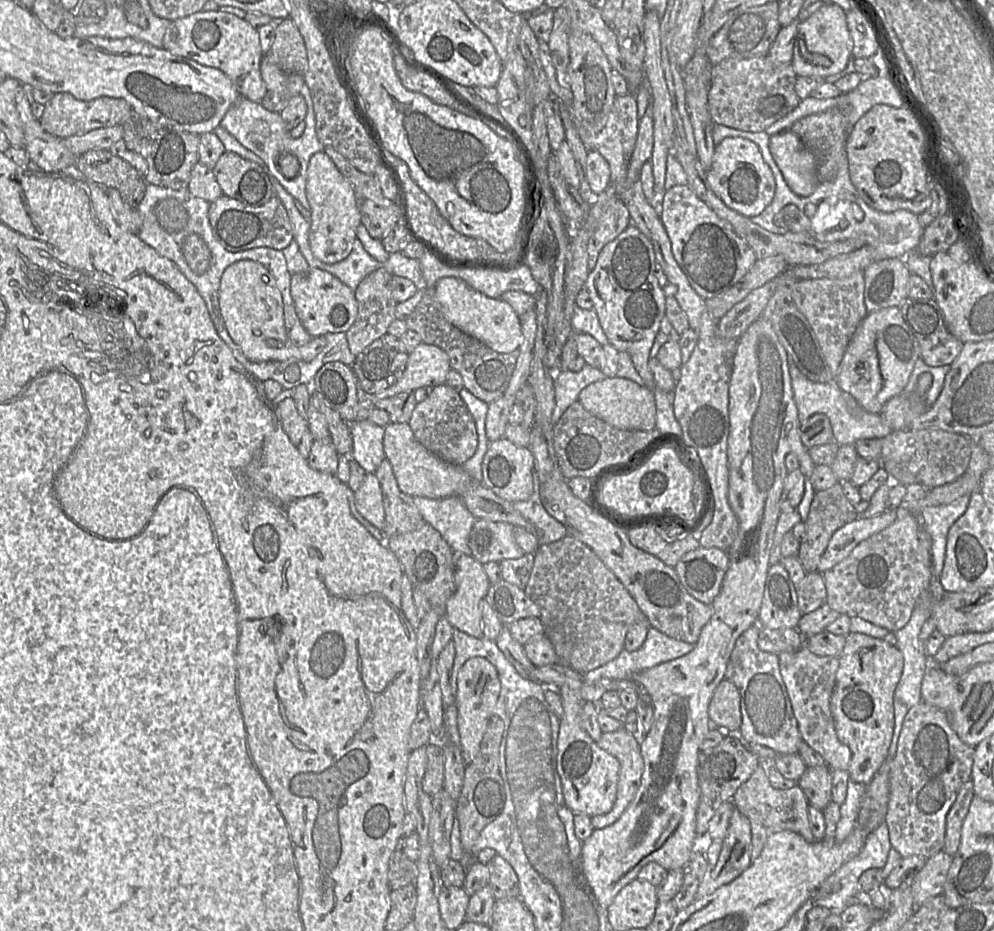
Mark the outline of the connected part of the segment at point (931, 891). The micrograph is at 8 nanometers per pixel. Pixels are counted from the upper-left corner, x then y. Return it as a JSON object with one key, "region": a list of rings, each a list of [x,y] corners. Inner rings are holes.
{"region":[[[944,850],[926,860],[923,868],[911,880],[914,910],[928,899],[944,893],[944,885],[953,856]]]}

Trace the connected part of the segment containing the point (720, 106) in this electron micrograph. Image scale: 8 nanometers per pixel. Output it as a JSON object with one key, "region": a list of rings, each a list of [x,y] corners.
{"region":[[[768,56],[727,59],[711,67],[707,105],[715,124],[748,132],[764,132],[792,112],[801,99],[795,92],[797,74],[791,65],[773,62]]]}

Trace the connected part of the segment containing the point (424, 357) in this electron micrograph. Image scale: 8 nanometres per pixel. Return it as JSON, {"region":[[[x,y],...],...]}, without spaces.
{"region":[[[421,342],[409,353],[406,369],[399,382],[379,394],[369,395],[377,401],[422,387],[436,387],[445,384],[450,369],[449,356],[443,349]]]}

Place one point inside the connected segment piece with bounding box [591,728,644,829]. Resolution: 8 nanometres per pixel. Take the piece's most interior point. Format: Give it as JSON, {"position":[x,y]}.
{"position":[623,745]}

